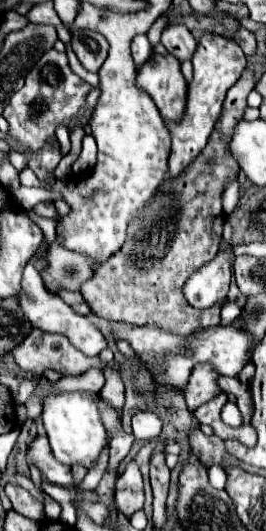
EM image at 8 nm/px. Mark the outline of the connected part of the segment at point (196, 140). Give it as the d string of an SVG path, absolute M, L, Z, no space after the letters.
M205 33L199 41L199 47L193 55L193 83L189 83L189 95L187 95L187 111L185 119L179 123L167 121L167 129L173 139L171 155L169 155L169 173L171 177L181 175L185 167L197 157L197 153L205 147L221 111L223 111L223 101L227 91L237 83L241 77L241 71L245 69L247 59L241 47L237 45L235 39L215 35L215 33Z

